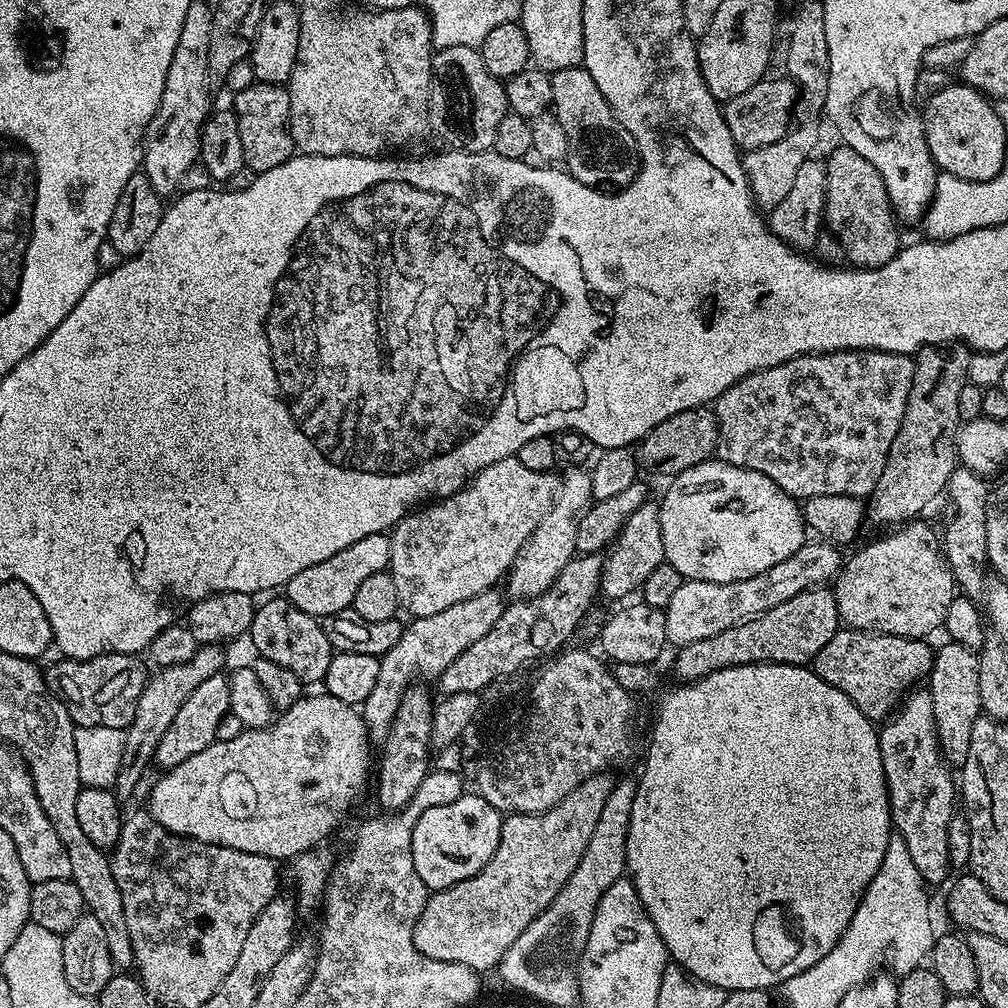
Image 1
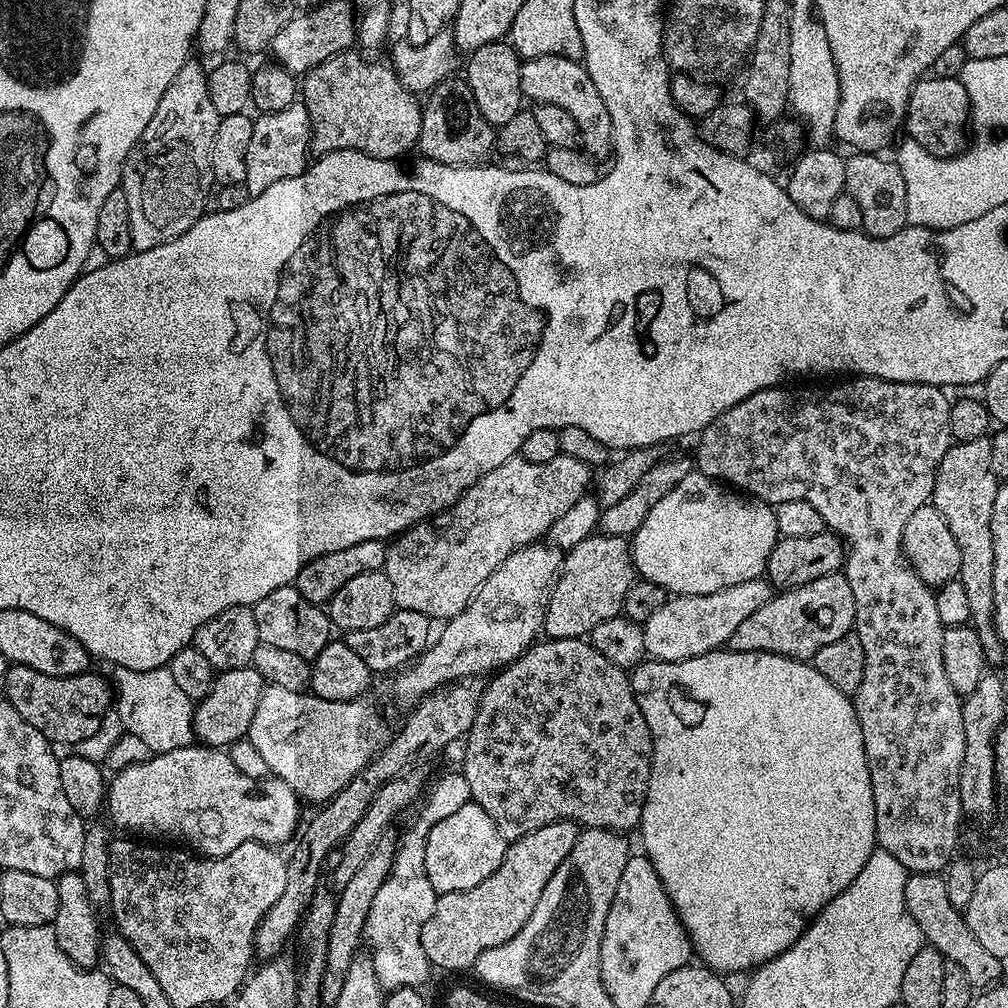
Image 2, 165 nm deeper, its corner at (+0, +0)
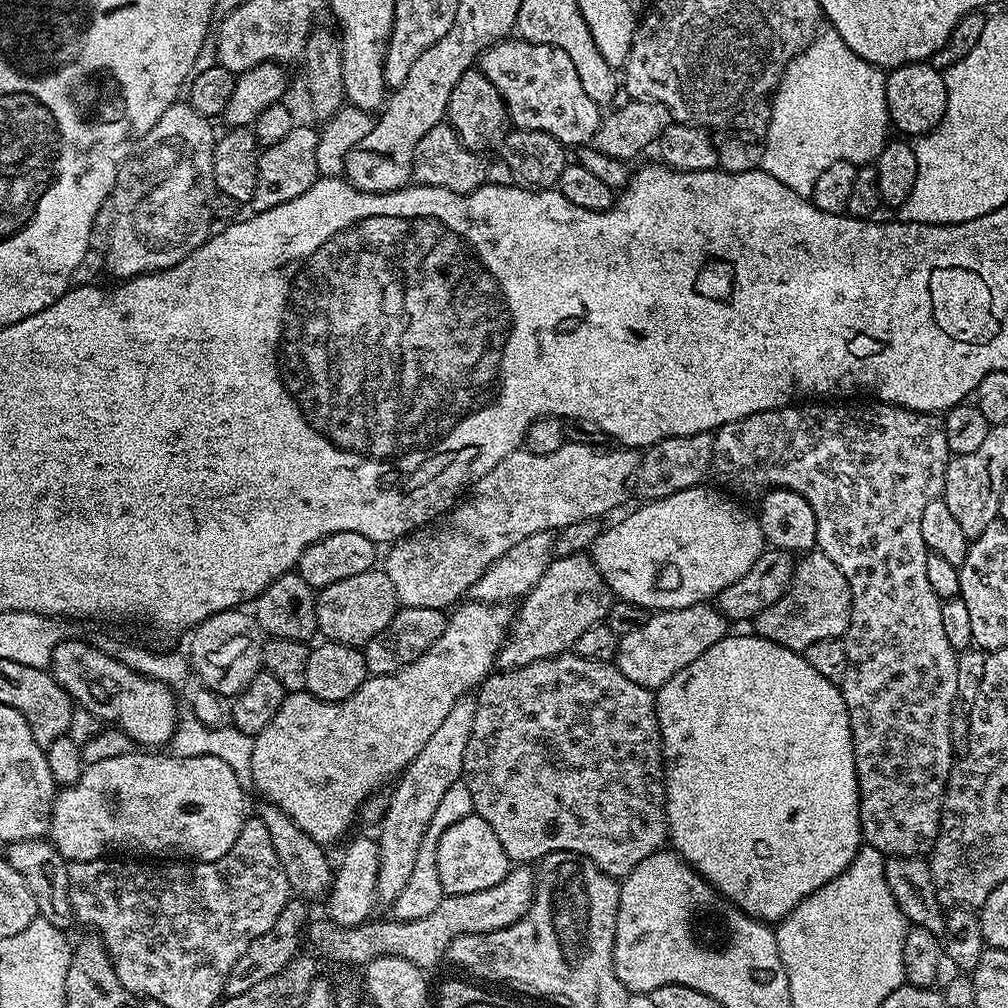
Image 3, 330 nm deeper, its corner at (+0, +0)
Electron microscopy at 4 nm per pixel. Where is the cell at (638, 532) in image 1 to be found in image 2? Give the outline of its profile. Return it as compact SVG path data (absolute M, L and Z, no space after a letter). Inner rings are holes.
M603 534L587 536L578 542L578 546L563 553L560 575L548 596L543 635L554 640L587 637L594 626L598 626L598 622L606 622L621 615L626 590L630 590L635 579L637 574L632 567L632 549L625 537Z

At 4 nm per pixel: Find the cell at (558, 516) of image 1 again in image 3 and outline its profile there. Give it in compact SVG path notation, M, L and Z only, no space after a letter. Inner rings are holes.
M464 602L448 616L442 638L438 638L422 658L389 676L369 675L350 698L326 702L306 690L287 693L282 706L278 706L278 714L270 718L270 726L254 738L252 782L255 791L260 791L267 803L278 805L298 822L314 842L331 846L351 826L352 819L357 819L364 801L379 789L376 787L399 777L418 750L430 742L434 730L438 730L446 714L450 714L454 702L479 689L484 679L492 675L497 667L496 655L513 619L514 612L508 604Z

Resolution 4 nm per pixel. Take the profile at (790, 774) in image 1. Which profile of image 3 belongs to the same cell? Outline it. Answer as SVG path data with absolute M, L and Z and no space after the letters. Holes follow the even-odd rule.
M729 634L714 642L710 650L698 654L690 666L678 670L674 678L655 689L656 717L660 727L660 747L664 749L664 801L668 815L668 840L680 857L699 872L724 899L736 904L747 916L765 922L779 922L797 908L810 894L826 882L838 878L850 866L856 851L862 847L860 834L860 791L854 762L850 718L844 693L831 684L799 652L778 646L755 634Z

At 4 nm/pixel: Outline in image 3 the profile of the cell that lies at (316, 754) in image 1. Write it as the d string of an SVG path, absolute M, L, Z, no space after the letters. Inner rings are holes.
M150 750L132 751L136 752L124 752L121 756L104 756L101 760L94 761L93 764L91 761L85 767L82 778L78 778L78 782L59 789L52 807L52 826L50 829L52 845L69 862L74 860L103 860L115 857L117 854L124 858L179 858L184 862L199 862L201 864L222 858L222 854L226 854L230 850L230 846L234 846L234 838L238 838L246 819L246 813L244 813L246 789L238 782L234 770L230 770L230 766L226 766L226 762L222 762L222 758L210 758L209 756L178 758L171 754L155 754Z

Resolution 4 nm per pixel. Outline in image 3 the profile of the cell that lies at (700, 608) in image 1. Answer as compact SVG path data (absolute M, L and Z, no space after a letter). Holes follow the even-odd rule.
M708 602L686 606L682 610L657 612L649 615L648 621L638 626L638 630L630 630L630 634L619 637L620 648L616 651L614 663L622 674L626 674L626 678L630 678L630 682L638 682L638 686L655 690L674 678L678 670L690 666L698 654L710 650L714 642L729 635L728 627L729 621L721 614L719 607Z

